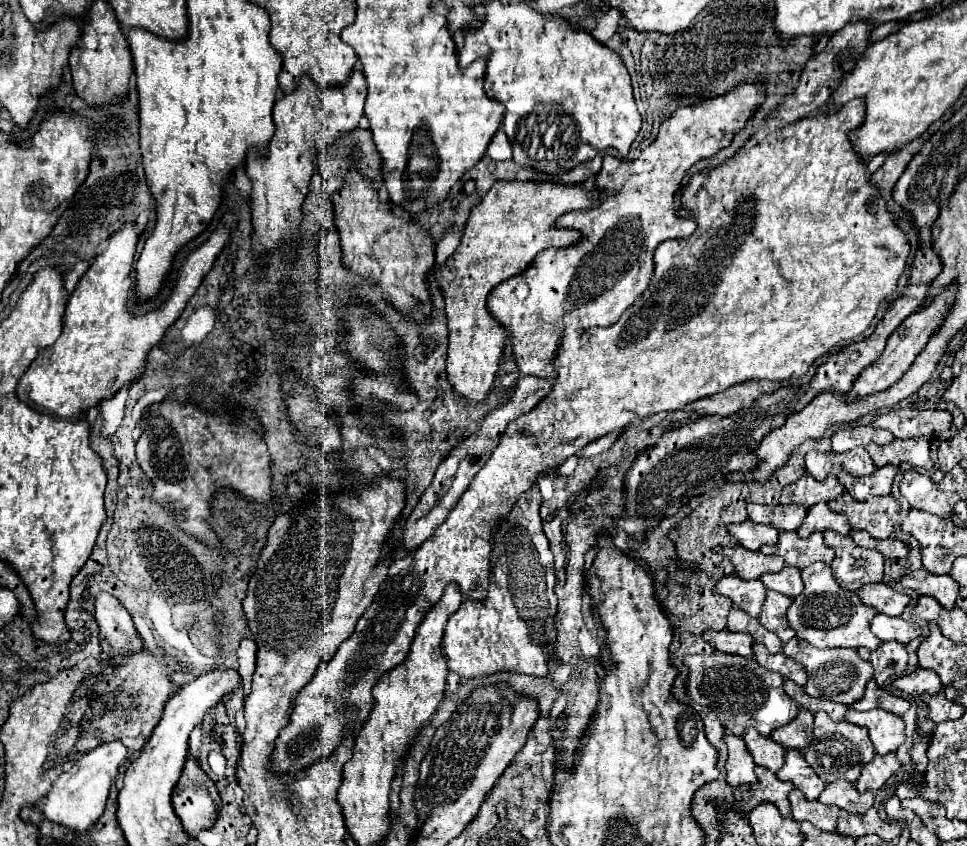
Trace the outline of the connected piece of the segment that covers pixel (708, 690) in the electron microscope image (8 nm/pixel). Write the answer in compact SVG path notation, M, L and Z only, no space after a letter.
M713 652L709 656L685 656L683 664L689 668L687 674L687 684L685 684L685 692L691 696L691 700L695 704L701 704L709 710L713 710L717 714L717 718L721 720L723 728L733 734L733 736L743 736L743 732L747 728L755 728L761 736L769 736L775 728L789 724L791 720L795 720L799 708L797 702L791 700L785 690L783 690L783 676L779 676L777 672L771 672L763 666L759 666L753 658L743 658L743 656L735 656L735 654L719 654Z

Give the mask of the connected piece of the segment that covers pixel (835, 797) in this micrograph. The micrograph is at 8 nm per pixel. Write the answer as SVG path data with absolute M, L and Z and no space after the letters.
M847 780L831 782L819 796L823 804L835 804L849 814L865 814L873 806L873 792L857 792L857 788Z

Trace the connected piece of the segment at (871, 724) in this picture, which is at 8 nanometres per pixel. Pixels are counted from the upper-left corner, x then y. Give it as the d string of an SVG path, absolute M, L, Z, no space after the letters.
M847 708L845 720L857 726L865 726L869 730L869 738L877 754L895 752L905 742L905 722L885 710L857 712L853 708Z

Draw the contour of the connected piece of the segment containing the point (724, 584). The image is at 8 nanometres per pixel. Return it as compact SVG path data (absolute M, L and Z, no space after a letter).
M729 576L721 578L715 586L713 592L729 598L733 606L745 610L749 616L757 618L761 614L761 606L765 602L765 586L761 580L743 580L739 576Z

